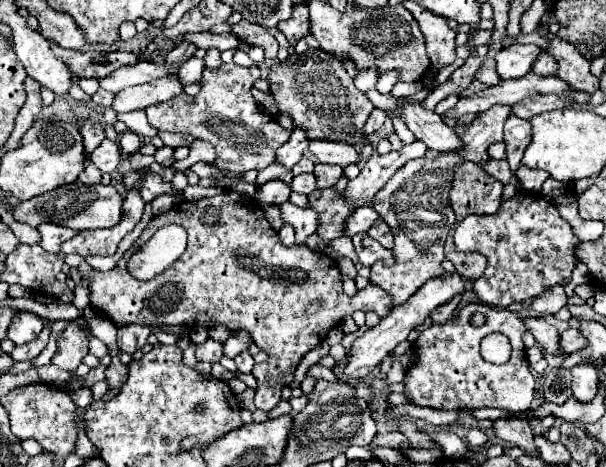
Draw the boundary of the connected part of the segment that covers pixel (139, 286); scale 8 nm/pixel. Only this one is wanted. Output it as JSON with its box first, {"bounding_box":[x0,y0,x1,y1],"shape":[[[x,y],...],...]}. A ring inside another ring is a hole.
{"bounding_box":[80,189,394,411],"shape":[[[226,189],[224,193],[220,193],[220,195],[216,195],[216,197],[208,197],[208,199],[200,199],[200,201],[188,201],[188,211],[180,211],[180,207],[174,207],[174,209],[170,209],[168,213],[164,213],[164,215],[160,215],[160,217],[154,217],[138,241],[136,241],[134,249],[130,249],[130,251],[128,251],[128,253],[118,261],[118,265],[116,265],[112,271],[108,271],[108,273],[98,273],[98,271],[90,269],[90,265],[88,265],[88,263],[82,263],[82,265],[80,265],[80,273],[82,273],[82,277],[86,277],[86,279],[90,281],[90,305],[92,305],[92,307],[96,307],[96,309],[100,309],[100,311],[104,311],[104,313],[114,321],[114,323],[120,323],[120,325],[130,325],[130,323],[138,323],[138,325],[188,325],[188,327],[206,327],[206,329],[208,329],[208,327],[212,327],[212,325],[218,325],[218,323],[220,323],[220,325],[226,325],[230,331],[246,329],[246,331],[252,335],[254,343],[256,343],[262,351],[266,351],[266,353],[270,355],[270,359],[268,359],[268,361],[261,364],[255,364],[252,370],[252,375],[258,379],[258,389],[256,389],[256,399],[254,399],[254,403],[256,403],[256,407],[258,407],[258,409],[262,409],[262,411],[270,411],[270,409],[274,409],[274,407],[280,403],[280,399],[282,399],[282,387],[294,381],[294,371],[296,371],[296,367],[298,367],[300,359],[302,359],[308,351],[312,351],[316,345],[320,345],[320,343],[326,339],[328,331],[330,331],[332,327],[336,327],[344,317],[352,315],[354,311],[364,311],[364,313],[374,311],[378,317],[386,317],[386,315],[392,311],[392,307],[394,307],[394,303],[392,303],[392,295],[390,295],[390,293],[386,293],[384,289],[380,289],[380,287],[372,285],[372,283],[370,283],[368,287],[364,287],[362,291],[358,291],[356,295],[352,295],[352,297],[344,295],[344,291],[342,291],[342,275],[340,275],[340,271],[338,271],[338,267],[336,267],[334,259],[328,259],[328,255],[326,255],[326,253],[310,251],[308,247],[298,247],[298,245],[294,245],[294,247],[284,247],[284,245],[280,243],[280,239],[278,239],[278,233],[268,225],[268,221],[266,221],[266,217],[264,217],[264,211],[262,211],[260,203],[258,203],[254,197],[246,197],[246,195],[240,195],[240,193],[230,191],[230,189]],[[210,205],[216,205],[216,207],[218,207],[218,211],[220,211],[220,223],[218,223],[216,227],[206,227],[206,225],[202,225],[202,223],[200,223],[200,217],[204,215],[204,209],[206,209],[206,207],[210,207]],[[166,223],[182,225],[182,227],[188,231],[188,247],[186,247],[184,255],[182,255],[182,257],[180,257],[180,259],[178,259],[178,261],[176,261],[168,271],[164,271],[164,273],[156,275],[152,281],[138,281],[138,279],[134,279],[134,277],[128,273],[128,269],[126,269],[126,261],[128,261],[128,259],[130,259],[130,255],[140,247],[140,243],[148,241],[148,239],[152,237],[152,233],[154,233],[158,227],[166,225]],[[138,241],[140,241],[140,243],[138,243]],[[314,301],[318,301],[318,303],[320,303],[320,309],[318,309],[314,315],[308,315],[308,313],[306,313],[306,309],[308,309]]]}

